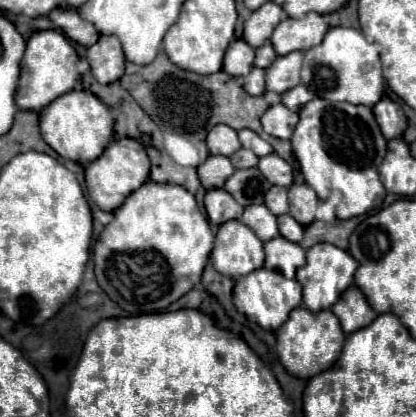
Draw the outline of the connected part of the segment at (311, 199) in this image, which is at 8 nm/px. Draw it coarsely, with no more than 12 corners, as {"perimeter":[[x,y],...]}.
{"perimeter":[[309,185],[289,187],[291,217],[315,221],[319,199]]}

